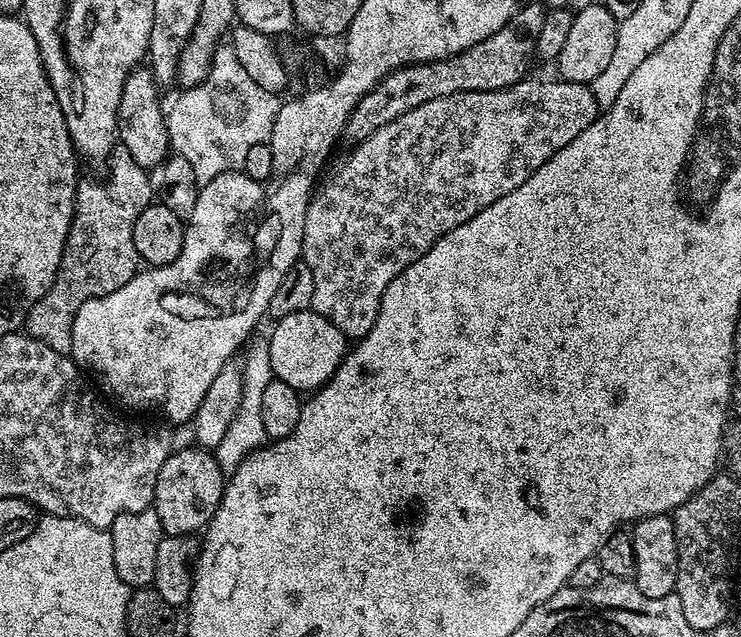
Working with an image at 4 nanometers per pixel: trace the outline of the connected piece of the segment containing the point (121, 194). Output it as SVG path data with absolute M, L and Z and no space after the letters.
M122 146L113 148L106 158L106 164L108 164L108 177L105 180L81 179L77 183L76 212L72 216L72 225L68 231L56 281L50 286L47 294L28 311L27 335L40 340L61 354L71 353L74 314L78 314L82 302L90 302L90 298L114 294L114 290L126 286L126 282L130 282L130 278L136 276L142 264L138 250L134 246L134 226L139 212L153 203L153 181L152 184L148 181L149 173L142 166L138 166L138 162L134 162L134 158L130 158L130 150L126 150Z

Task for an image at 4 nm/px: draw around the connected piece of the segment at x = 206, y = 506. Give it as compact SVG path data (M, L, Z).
M177 447L166 458L166 462L162 462L162 470L158 470L151 508L158 514L158 522L162 522L165 536L190 536L199 533L207 528L214 510L218 510L222 502L226 473L209 449L191 447Z

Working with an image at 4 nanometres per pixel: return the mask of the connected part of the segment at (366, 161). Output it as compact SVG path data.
M525 78L499 92L463 92L446 98L434 98L402 118L394 118L382 130L374 130L344 160L344 165L315 189L308 201L302 234L302 263L314 274L314 298L311 311L322 314L349 341L370 334L386 286L406 270L442 234L462 226L502 194L518 190L534 170L538 170L558 150L565 148L586 126L593 124L602 109L587 84L553 78Z

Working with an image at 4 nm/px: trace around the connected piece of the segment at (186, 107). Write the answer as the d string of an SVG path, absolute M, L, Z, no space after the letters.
M230 44L217 45L206 79L179 94L166 112L168 141L193 167L201 187L220 174L241 171L247 151L271 139L279 99L251 79Z

